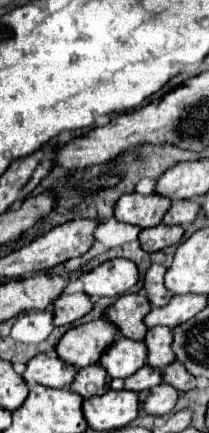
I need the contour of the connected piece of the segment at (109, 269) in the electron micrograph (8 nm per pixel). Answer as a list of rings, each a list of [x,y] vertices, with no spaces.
[[[111,259],[81,275],[89,297],[119,297],[139,281],[139,269],[129,259]]]

